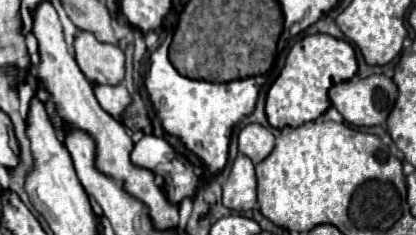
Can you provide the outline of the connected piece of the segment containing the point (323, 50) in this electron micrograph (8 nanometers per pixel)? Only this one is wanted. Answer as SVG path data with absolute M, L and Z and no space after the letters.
M325 33L305 35L291 47L285 67L281 69L279 77L275 79L275 83L267 93L265 113L269 123L275 129L283 129L283 127L299 127L307 121L315 121L331 107L327 97L331 85L349 81L355 73L357 73L355 49L347 41L335 39Z

